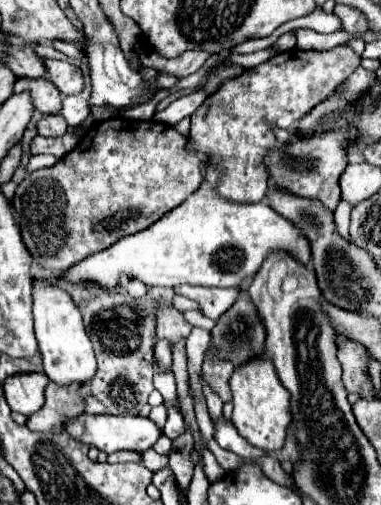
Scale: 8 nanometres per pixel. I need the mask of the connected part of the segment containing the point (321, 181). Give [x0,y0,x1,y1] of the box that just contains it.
[263,122,361,212]

